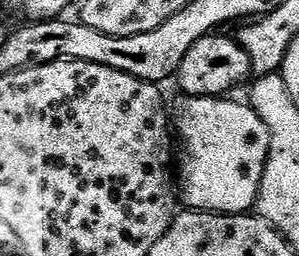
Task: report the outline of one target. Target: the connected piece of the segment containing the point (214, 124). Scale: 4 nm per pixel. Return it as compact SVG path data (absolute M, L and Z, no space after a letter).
M190 97L185 102L182 112L176 115L176 135L180 140L180 166L176 171L176 183L180 188L181 202L191 211L208 211L215 215L247 214L257 204L270 156L270 134L264 121L253 107L245 102L233 103L230 97Z

